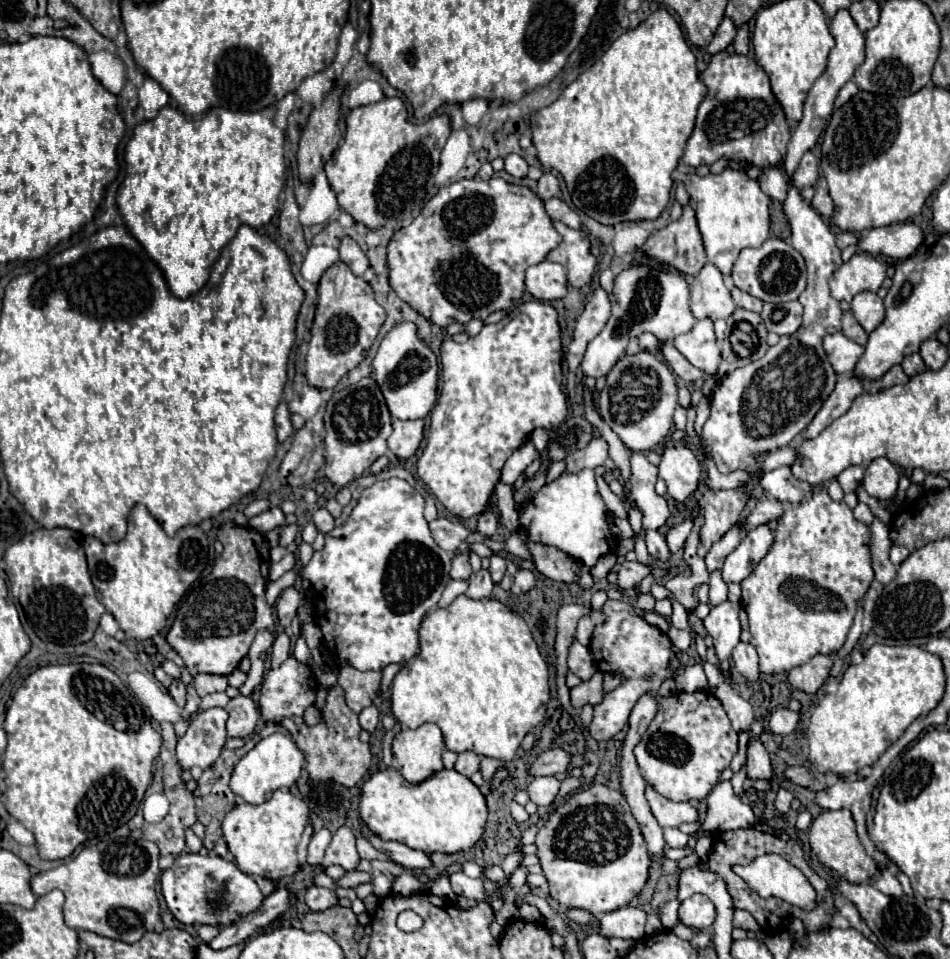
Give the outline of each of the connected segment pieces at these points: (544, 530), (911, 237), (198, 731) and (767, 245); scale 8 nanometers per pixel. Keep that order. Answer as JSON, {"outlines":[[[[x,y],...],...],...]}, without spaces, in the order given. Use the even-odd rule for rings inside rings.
{"outlines":[[[[594,470],[560,474],[556,480],[542,486],[530,502],[520,506],[518,520],[520,530],[526,532],[530,542],[554,546],[586,566],[594,566],[596,560],[608,554],[616,542],[606,522],[606,506],[598,494]]],[[[914,222],[890,224],[882,228],[872,228],[866,236],[860,238],[858,248],[868,254],[884,254],[896,260],[904,260],[916,252],[922,244],[924,232]]],[[[208,708],[198,712],[196,720],[190,722],[188,732],[178,738],[176,760],[182,770],[190,770],[194,766],[210,768],[214,760],[220,756],[226,736],[226,720],[228,714],[224,708]]],[[[772,236],[760,248],[744,248],[740,252],[732,270],[732,280],[740,290],[760,298],[762,302],[780,304],[788,300],[798,300],[798,296],[804,292],[806,264],[800,252],[796,252],[796,248],[786,244],[782,238]]]]}

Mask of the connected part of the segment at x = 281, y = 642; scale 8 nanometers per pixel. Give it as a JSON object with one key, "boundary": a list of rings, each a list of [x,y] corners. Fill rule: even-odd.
{"boundary":[[[278,634],[270,652],[270,668],[278,668],[290,656],[290,638],[288,634]]]}

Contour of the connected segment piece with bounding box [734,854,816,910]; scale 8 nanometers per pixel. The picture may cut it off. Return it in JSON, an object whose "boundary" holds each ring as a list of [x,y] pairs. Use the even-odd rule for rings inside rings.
{"boundary":[[[764,854],[748,866],[734,866],[734,872],[738,876],[742,876],[750,889],[762,898],[776,896],[776,898],[780,898],[780,900],[784,900],[784,902],[800,908],[800,910],[816,908],[816,892],[814,892],[812,884],[802,876],[802,872],[798,868],[794,868],[788,860],[784,860],[778,854]]]}

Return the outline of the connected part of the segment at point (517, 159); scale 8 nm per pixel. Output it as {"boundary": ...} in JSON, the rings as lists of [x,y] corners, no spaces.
{"boundary":[[[508,154],[508,156],[504,158],[504,170],[506,170],[510,176],[514,176],[514,178],[524,178],[526,172],[528,172],[528,164],[526,164],[526,160],[524,160],[522,156],[518,156],[518,154]]]}

